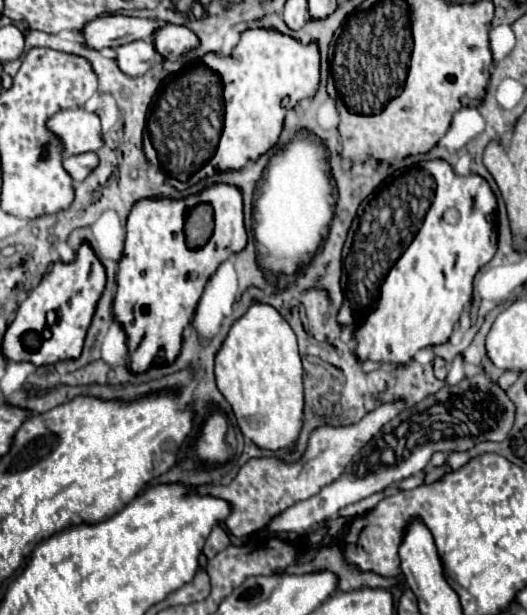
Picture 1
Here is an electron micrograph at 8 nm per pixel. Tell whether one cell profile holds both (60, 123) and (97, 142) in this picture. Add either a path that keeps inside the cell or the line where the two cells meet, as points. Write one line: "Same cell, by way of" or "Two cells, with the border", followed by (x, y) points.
Same cell, by way of (80, 124)

